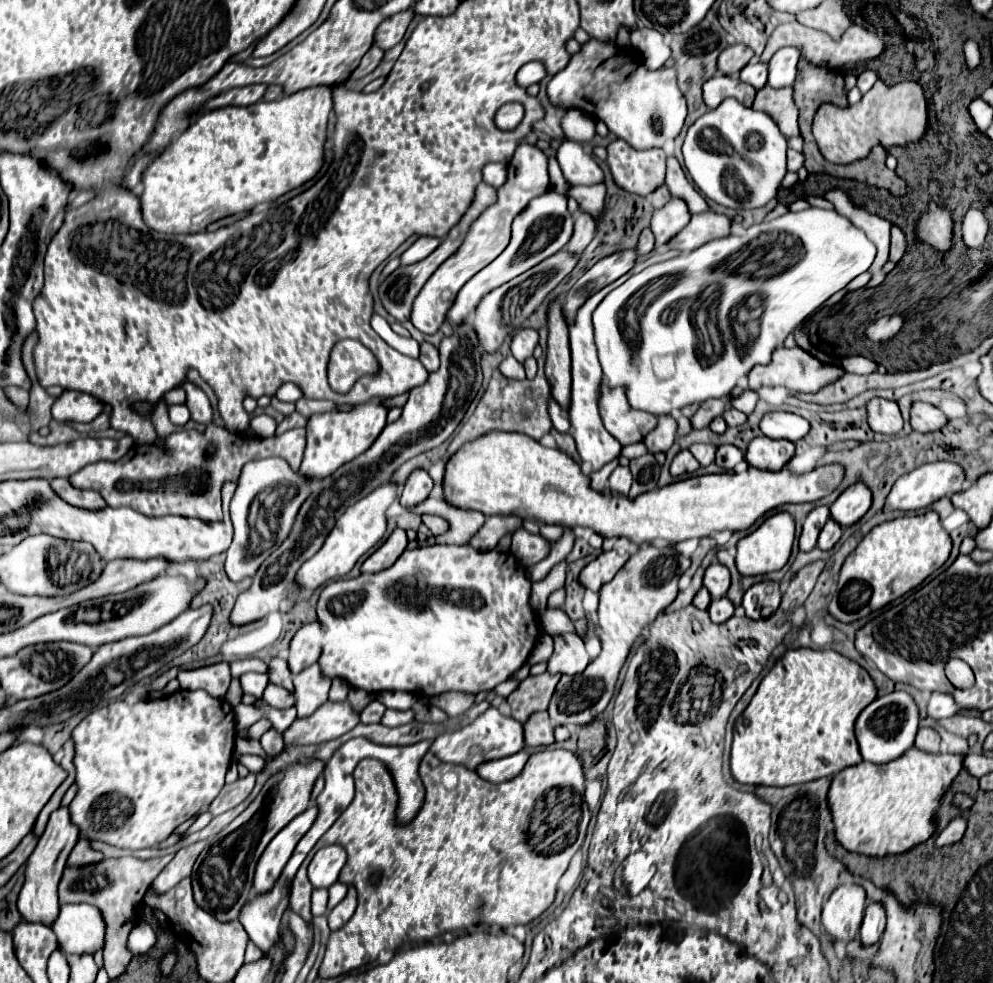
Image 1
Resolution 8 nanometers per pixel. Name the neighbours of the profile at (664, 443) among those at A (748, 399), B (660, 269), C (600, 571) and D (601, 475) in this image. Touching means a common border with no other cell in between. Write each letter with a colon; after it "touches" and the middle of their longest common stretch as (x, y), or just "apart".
A: apart
B: touches (666, 414)
C: apart
D: apart

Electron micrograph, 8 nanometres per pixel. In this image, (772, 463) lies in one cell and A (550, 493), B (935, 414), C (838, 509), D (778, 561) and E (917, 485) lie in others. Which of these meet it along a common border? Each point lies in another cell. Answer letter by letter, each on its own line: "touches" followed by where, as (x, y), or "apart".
A: touches (767, 469)
B: apart
C: apart
D: apart
E: apart

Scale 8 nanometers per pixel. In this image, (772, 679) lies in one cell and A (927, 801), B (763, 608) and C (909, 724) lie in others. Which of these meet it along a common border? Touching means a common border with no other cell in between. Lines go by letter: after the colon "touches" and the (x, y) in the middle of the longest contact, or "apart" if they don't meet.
A: touches (847, 767)
B: apart
C: touches (854, 730)

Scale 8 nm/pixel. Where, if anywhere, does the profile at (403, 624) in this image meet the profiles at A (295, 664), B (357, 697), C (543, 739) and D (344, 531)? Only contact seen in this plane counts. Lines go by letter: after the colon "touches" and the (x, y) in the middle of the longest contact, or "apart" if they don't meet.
A: touches (322, 640)
B: touches (362, 689)
C: apart
D: touches (336, 578)

